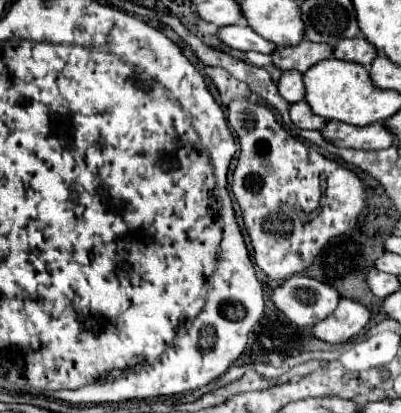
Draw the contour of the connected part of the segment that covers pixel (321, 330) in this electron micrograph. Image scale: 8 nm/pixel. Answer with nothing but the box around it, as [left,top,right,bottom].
[313,298,371,344]

